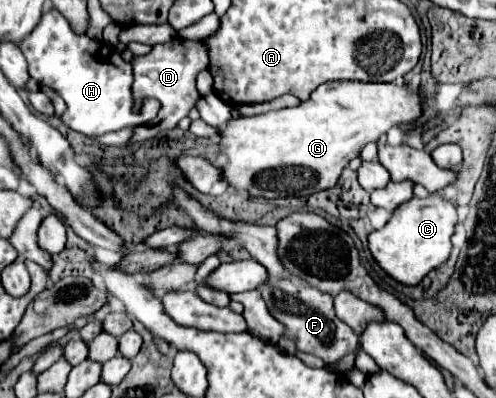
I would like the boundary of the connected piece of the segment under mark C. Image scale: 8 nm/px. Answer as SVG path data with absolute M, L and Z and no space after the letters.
M440 197L410 199L398 207L392 219L378 231L368 235L368 249L374 261L398 283L420 285L422 279L436 267L440 267L450 255L450 237L456 225L456 207Z

